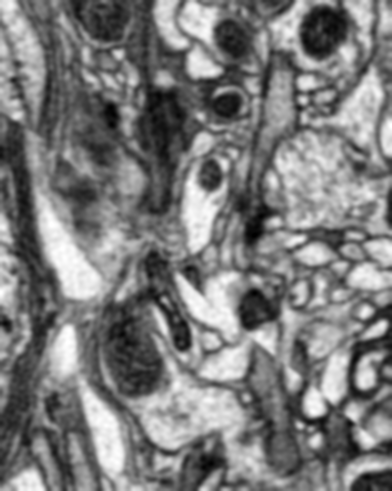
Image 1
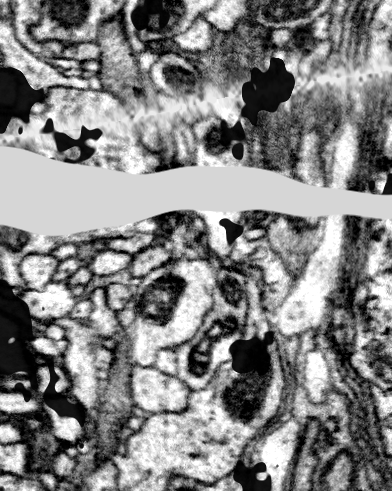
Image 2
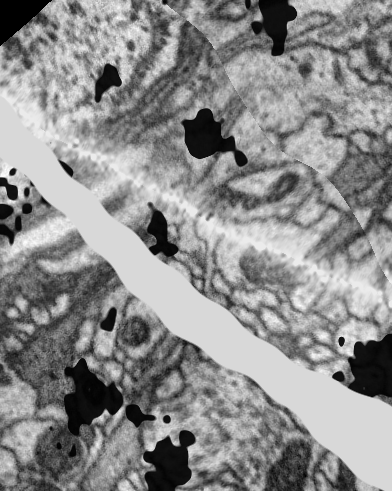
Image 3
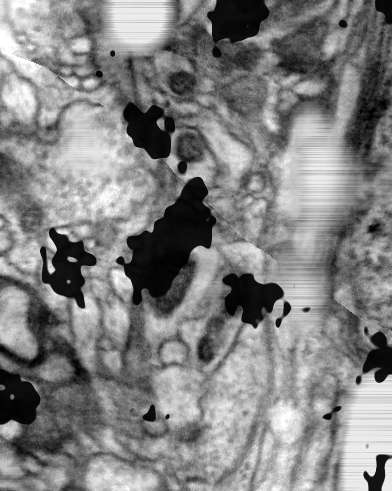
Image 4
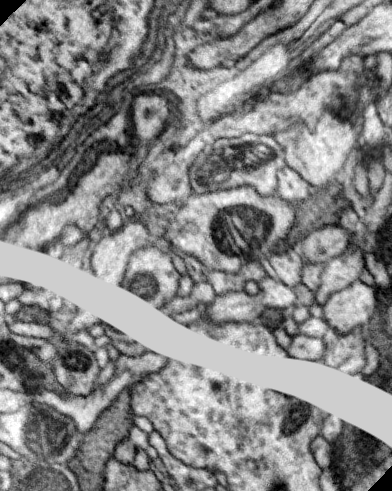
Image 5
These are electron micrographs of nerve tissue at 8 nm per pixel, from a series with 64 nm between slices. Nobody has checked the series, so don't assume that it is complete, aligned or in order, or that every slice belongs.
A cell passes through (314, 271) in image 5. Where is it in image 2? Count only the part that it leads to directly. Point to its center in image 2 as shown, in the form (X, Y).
(83, 310)

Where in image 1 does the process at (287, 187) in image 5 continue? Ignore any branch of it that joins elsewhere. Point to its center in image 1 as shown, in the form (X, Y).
(209, 340)

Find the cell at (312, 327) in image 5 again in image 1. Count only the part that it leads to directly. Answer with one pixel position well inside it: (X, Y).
(350, 250)

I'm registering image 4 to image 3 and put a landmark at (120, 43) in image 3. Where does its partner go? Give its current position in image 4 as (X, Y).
(385, 299)

